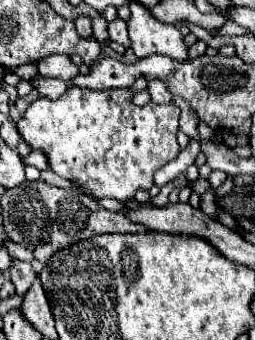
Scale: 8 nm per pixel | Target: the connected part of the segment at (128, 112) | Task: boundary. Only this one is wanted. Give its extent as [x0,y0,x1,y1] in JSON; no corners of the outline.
[17,86,181,202]

